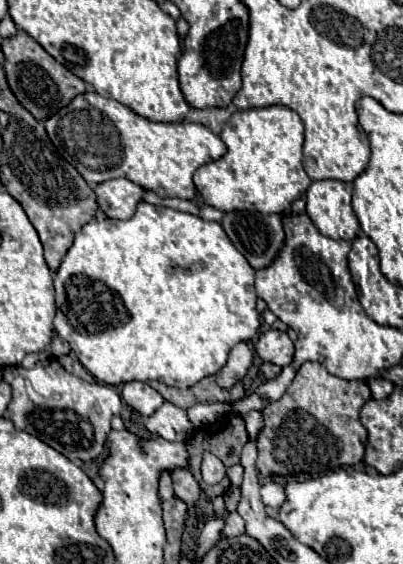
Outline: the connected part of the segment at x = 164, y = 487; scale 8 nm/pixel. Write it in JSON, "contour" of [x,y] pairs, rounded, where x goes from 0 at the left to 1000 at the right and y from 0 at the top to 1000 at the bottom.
{"contour":[[[400,839],[400,846],[395,846],[395,881],[400,885],[429,885],[434,881],[419,839]]]}

